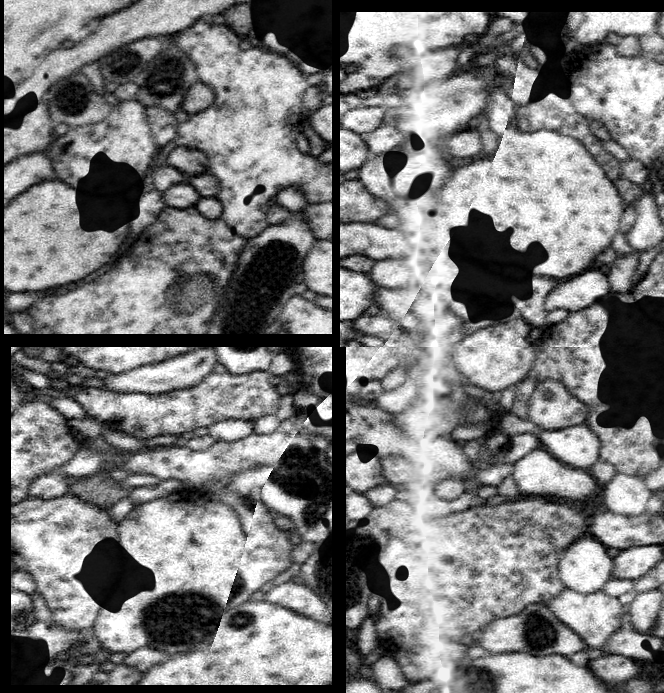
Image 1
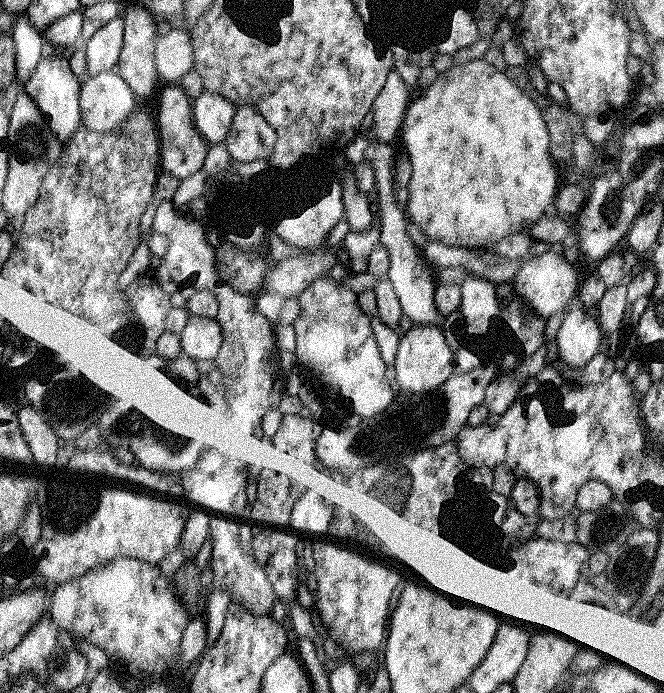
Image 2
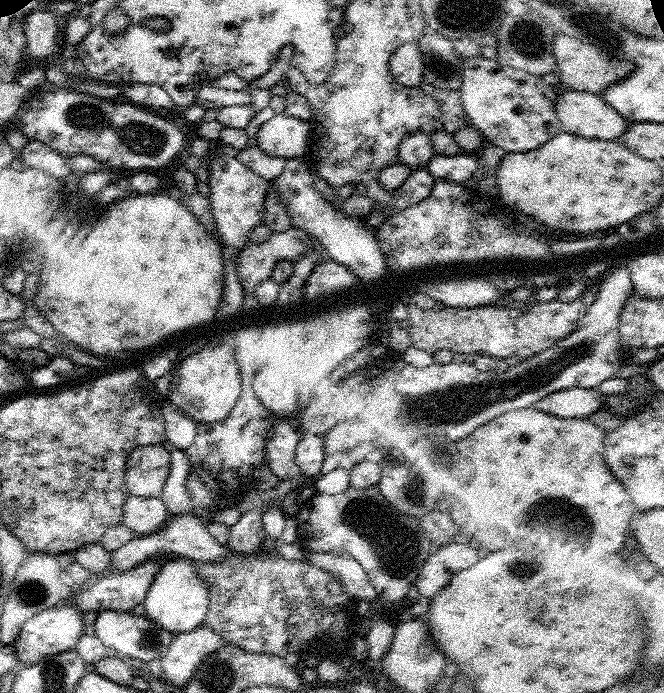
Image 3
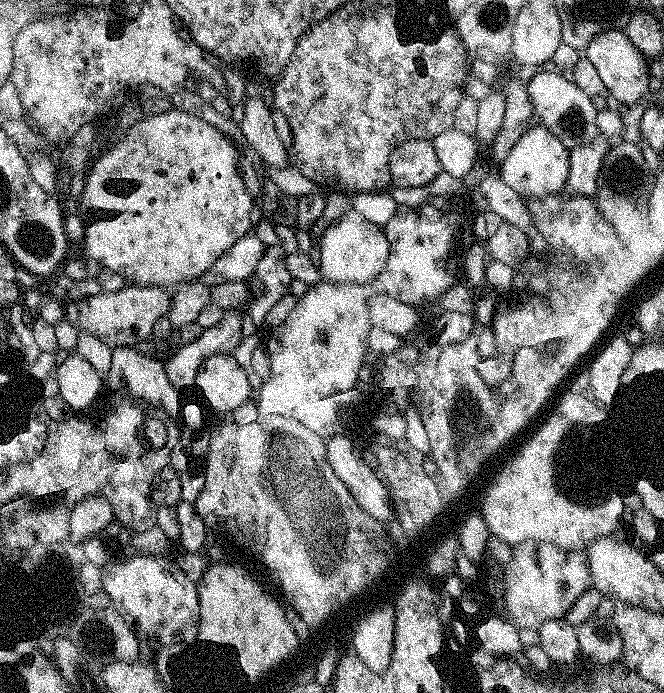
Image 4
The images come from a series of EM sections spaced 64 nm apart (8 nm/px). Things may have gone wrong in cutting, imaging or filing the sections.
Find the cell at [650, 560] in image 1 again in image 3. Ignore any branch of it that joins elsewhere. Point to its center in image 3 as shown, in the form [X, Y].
[139, 637]

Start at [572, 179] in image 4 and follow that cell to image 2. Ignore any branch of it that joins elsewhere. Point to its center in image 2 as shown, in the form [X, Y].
[54, 91]

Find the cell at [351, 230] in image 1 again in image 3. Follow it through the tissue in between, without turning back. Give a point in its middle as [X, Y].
[255, 264]

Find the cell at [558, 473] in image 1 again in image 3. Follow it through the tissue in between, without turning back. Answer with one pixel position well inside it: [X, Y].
[186, 536]

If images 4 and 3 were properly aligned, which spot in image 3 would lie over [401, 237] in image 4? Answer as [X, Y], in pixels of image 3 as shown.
[212, 435]

